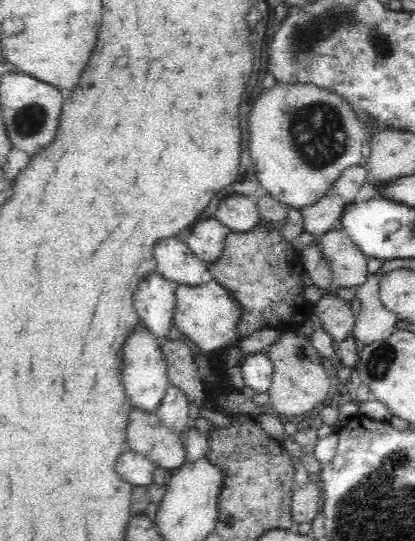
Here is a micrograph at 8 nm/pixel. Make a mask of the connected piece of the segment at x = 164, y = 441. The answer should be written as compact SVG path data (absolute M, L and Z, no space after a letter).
M131 407L127 421L127 449L150 458L166 470L177 470L186 463L183 435L163 427L159 417Z

